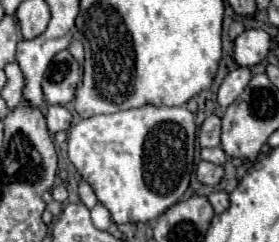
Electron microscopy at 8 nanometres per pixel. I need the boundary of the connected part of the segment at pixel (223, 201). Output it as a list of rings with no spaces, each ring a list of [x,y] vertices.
[[[212,192],[212,194],[208,196],[208,200],[210,200],[210,204],[214,206],[214,210],[216,210],[218,214],[224,212],[224,210],[230,206],[230,198],[228,198],[226,192]]]

